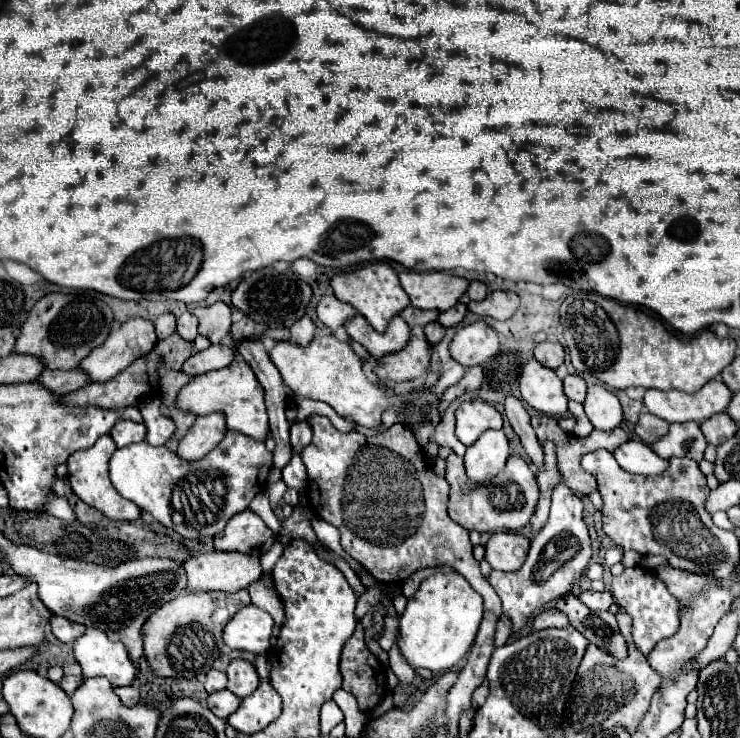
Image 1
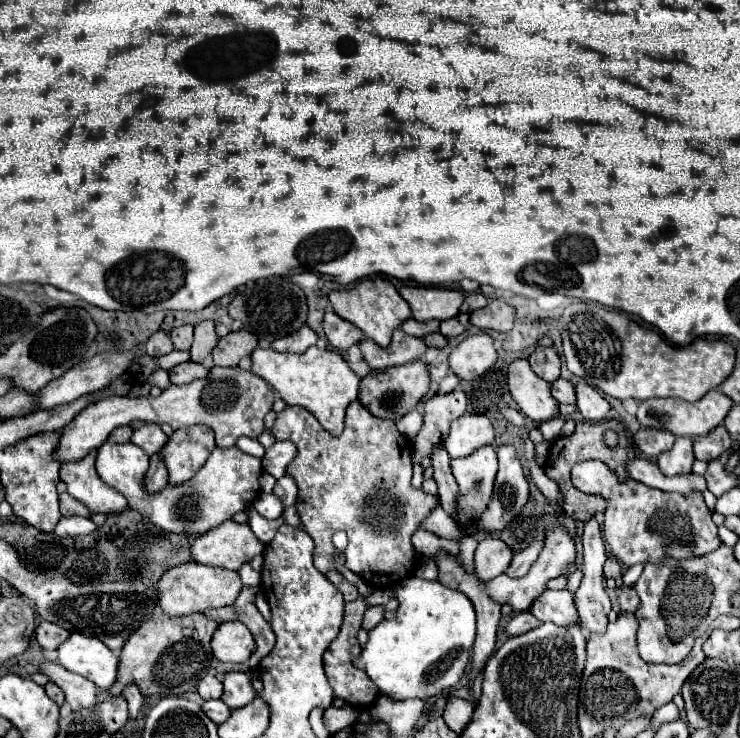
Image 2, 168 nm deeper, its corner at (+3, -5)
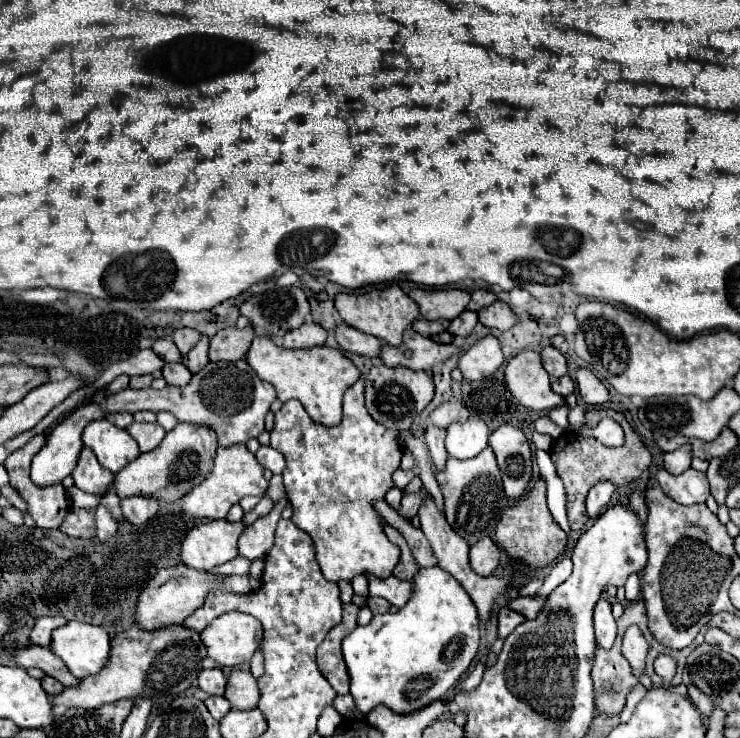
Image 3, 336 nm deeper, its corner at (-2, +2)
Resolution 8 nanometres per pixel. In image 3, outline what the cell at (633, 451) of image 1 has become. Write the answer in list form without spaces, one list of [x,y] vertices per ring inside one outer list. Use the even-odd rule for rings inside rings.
[[[663,468],[655,472],[655,480],[661,486],[661,490],[677,504],[689,506],[689,504],[705,502],[709,496],[709,482],[705,472],[697,472],[693,468],[685,470],[679,476],[673,476]]]

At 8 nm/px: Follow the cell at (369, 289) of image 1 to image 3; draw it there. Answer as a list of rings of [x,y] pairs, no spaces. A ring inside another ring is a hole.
[[[391,284],[385,288],[371,288],[369,292],[363,292],[363,294],[337,294],[335,308],[339,310],[341,318],[349,326],[353,326],[365,334],[373,334],[391,346],[401,344],[403,330],[407,326],[411,326],[411,322],[419,316],[417,304],[397,284]]]

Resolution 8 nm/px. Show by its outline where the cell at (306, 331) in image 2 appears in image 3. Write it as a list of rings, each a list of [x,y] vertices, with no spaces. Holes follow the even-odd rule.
[[[307,320],[301,328],[287,332],[283,336],[283,346],[285,348],[313,348],[313,346],[323,346],[325,338],[327,338],[327,332],[323,330],[323,326]]]

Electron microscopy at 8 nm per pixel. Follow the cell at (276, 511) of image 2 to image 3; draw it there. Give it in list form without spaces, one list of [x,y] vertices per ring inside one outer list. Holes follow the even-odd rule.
[[[263,496],[263,498],[261,498],[261,502],[255,506],[255,510],[249,514],[251,522],[255,522],[257,518],[261,518],[261,516],[269,514],[269,512],[271,512],[271,508],[273,508],[273,500],[269,500],[269,496]]]

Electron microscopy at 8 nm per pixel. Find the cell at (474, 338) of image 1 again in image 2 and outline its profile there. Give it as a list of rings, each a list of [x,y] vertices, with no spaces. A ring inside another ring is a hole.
[[[488,333],[466,337],[450,355],[450,369],[460,379],[476,379],[496,363],[496,349]]]

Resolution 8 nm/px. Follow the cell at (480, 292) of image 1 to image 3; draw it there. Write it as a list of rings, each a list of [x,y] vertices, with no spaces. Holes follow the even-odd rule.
[[[473,290],[473,294],[471,294],[471,302],[469,302],[469,310],[481,310],[481,308],[485,308],[485,306],[489,306],[489,304],[493,304],[497,300],[497,296],[493,294],[493,292],[489,292],[489,290]]]

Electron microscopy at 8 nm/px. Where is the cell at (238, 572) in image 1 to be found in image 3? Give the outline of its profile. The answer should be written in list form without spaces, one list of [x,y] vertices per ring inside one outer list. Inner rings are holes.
[[[185,564],[161,568],[161,570],[149,580],[147,588],[145,588],[143,594],[139,596],[135,620],[137,620],[137,624],[141,624],[141,628],[145,628],[145,630],[155,630],[155,628],[167,626],[167,624],[181,624],[187,616],[193,614],[193,610],[197,610],[199,606],[203,606],[207,594],[209,594],[211,590],[217,590],[217,588],[225,588],[225,590],[237,592],[237,594],[247,594],[247,592],[251,592],[249,576],[211,574],[211,572],[207,572],[207,570],[195,570],[195,568],[189,568],[189,566],[185,566]]]

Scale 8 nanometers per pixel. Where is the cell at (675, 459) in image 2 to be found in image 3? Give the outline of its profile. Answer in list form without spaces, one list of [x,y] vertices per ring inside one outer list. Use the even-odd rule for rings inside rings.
[[[683,444],[681,448],[673,450],[673,452],[665,452],[665,470],[671,474],[681,474],[689,468],[691,464],[691,444]]]

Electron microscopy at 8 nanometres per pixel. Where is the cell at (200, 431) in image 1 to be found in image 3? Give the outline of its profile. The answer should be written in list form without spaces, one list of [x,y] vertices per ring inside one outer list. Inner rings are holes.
[[[179,422],[177,428],[165,434],[163,442],[155,450],[141,454],[137,460],[129,462],[115,476],[115,492],[119,498],[153,496],[157,500],[175,502],[181,496],[185,496],[193,486],[197,486],[201,480],[205,480],[205,476],[209,476],[213,468],[215,450],[217,450],[217,436],[211,428]]]

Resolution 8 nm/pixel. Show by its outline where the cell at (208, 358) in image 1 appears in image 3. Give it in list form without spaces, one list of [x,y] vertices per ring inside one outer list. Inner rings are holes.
[[[177,362],[177,364],[165,364],[163,366],[163,378],[167,380],[167,384],[173,384],[173,386],[185,386],[189,380],[191,380],[191,372],[189,368],[183,366],[183,362]]]

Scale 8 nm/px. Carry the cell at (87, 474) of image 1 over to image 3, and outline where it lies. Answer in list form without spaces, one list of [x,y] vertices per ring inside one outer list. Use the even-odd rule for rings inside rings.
[[[91,448],[81,450],[77,468],[73,470],[71,476],[73,476],[75,486],[79,490],[89,492],[89,494],[97,494],[97,496],[103,496],[113,486],[113,480],[115,480],[115,476],[109,470],[101,468],[101,464],[93,456]]]

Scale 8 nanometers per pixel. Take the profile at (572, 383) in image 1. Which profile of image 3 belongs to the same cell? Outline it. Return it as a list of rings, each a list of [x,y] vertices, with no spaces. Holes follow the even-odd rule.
[[[565,374],[565,376],[561,376],[561,378],[551,378],[551,388],[553,388],[557,394],[561,394],[561,396],[569,396],[569,394],[573,394],[575,384],[573,384],[573,380]]]

